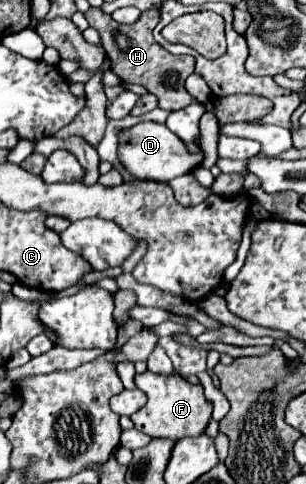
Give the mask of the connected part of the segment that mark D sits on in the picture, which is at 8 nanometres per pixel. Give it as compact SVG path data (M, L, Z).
M142 122L118 132L118 160L136 180L170 182L172 178L192 172L202 162L202 154L190 154L184 142L174 132L170 132L166 124Z

